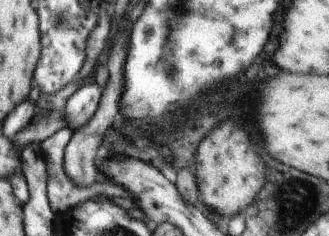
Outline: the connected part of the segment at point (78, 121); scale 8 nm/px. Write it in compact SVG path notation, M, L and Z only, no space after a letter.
M97 84L81 86L68 98L65 106L67 127L77 132L85 126L98 109L103 89Z

